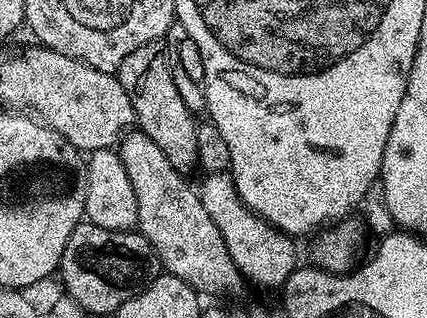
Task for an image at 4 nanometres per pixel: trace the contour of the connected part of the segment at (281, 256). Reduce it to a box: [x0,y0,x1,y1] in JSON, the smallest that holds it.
[199,171,298,285]

